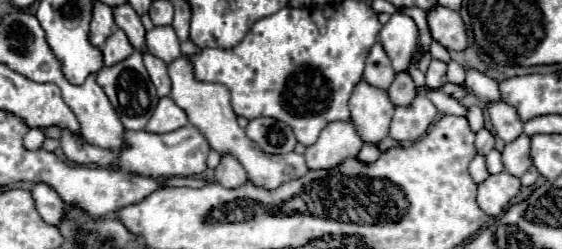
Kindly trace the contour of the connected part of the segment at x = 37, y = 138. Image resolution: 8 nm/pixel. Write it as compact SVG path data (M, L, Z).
M30 129L28 135L24 137L24 147L30 149L30 151L36 151L36 149L42 149L42 143L44 143L44 131L42 129Z

